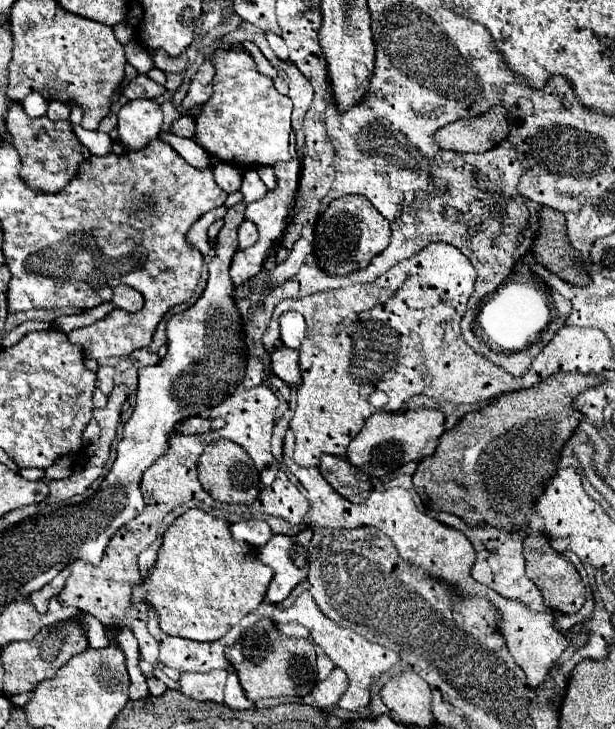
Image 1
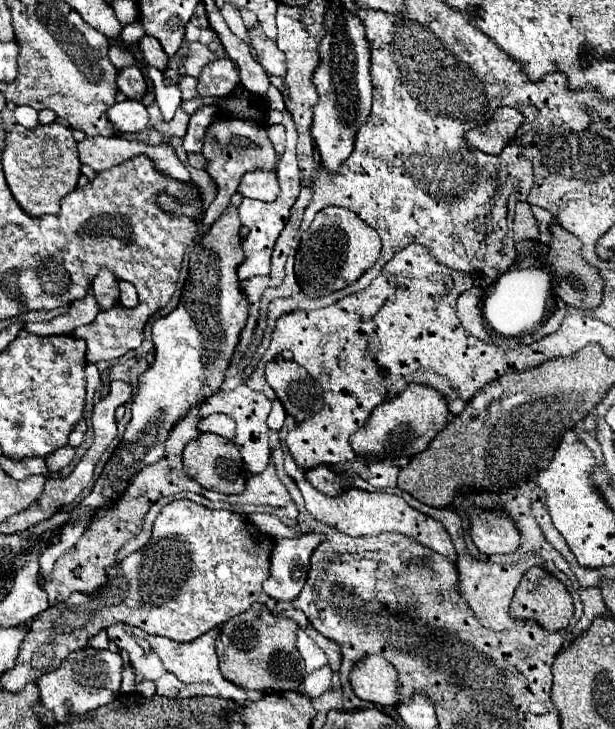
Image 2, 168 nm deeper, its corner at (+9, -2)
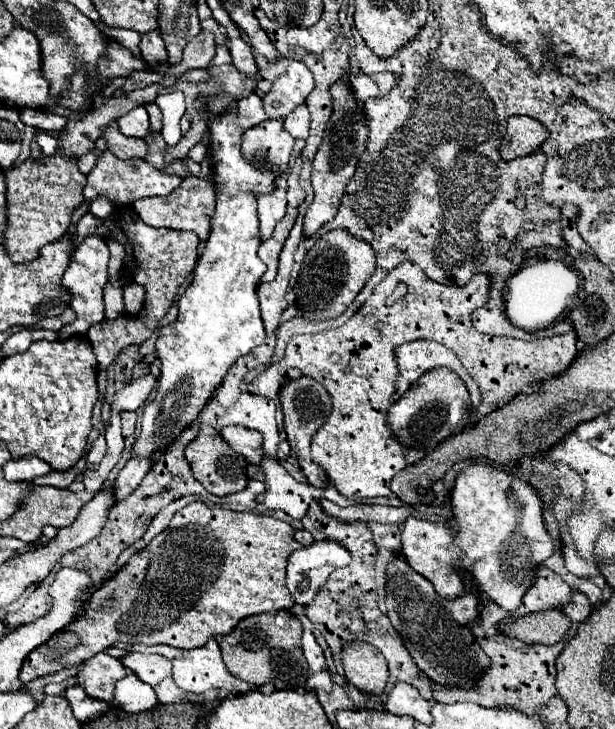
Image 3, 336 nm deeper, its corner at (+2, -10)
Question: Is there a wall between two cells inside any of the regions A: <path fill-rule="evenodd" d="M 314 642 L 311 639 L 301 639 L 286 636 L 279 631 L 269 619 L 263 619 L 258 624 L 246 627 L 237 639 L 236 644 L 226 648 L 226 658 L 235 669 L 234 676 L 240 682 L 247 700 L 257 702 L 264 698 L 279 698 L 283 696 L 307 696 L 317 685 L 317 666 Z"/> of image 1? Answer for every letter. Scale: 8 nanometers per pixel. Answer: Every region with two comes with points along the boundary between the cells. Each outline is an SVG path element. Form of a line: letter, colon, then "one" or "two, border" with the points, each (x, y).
A: one

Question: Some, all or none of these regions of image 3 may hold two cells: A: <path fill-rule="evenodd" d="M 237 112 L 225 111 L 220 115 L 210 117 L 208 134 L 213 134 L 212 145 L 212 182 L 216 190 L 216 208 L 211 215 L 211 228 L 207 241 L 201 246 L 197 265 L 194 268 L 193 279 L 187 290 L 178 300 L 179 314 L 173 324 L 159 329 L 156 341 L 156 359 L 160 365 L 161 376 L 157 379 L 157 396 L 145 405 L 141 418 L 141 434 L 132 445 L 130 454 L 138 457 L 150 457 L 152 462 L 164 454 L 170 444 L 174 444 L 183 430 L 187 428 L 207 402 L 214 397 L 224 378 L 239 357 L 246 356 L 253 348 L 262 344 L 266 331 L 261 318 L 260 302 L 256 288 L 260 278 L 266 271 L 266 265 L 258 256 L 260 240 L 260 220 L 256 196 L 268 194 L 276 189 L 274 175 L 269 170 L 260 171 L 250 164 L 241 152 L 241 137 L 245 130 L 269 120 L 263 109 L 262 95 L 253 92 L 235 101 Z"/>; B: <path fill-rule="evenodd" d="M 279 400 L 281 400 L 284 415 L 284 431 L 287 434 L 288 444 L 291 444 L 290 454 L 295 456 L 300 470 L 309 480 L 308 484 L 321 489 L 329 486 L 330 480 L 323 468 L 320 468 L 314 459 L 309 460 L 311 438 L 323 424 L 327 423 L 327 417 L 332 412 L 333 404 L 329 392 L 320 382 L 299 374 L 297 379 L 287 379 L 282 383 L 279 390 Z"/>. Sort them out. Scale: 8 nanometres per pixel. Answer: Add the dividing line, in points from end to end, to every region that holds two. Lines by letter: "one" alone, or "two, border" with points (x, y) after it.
A: one
B: one

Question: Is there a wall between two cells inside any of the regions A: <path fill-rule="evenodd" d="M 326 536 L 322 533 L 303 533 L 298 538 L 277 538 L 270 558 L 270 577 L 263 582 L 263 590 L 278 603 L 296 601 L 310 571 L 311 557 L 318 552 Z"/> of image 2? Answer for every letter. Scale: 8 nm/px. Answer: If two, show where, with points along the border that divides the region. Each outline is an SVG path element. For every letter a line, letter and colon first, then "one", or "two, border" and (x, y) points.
A: one

